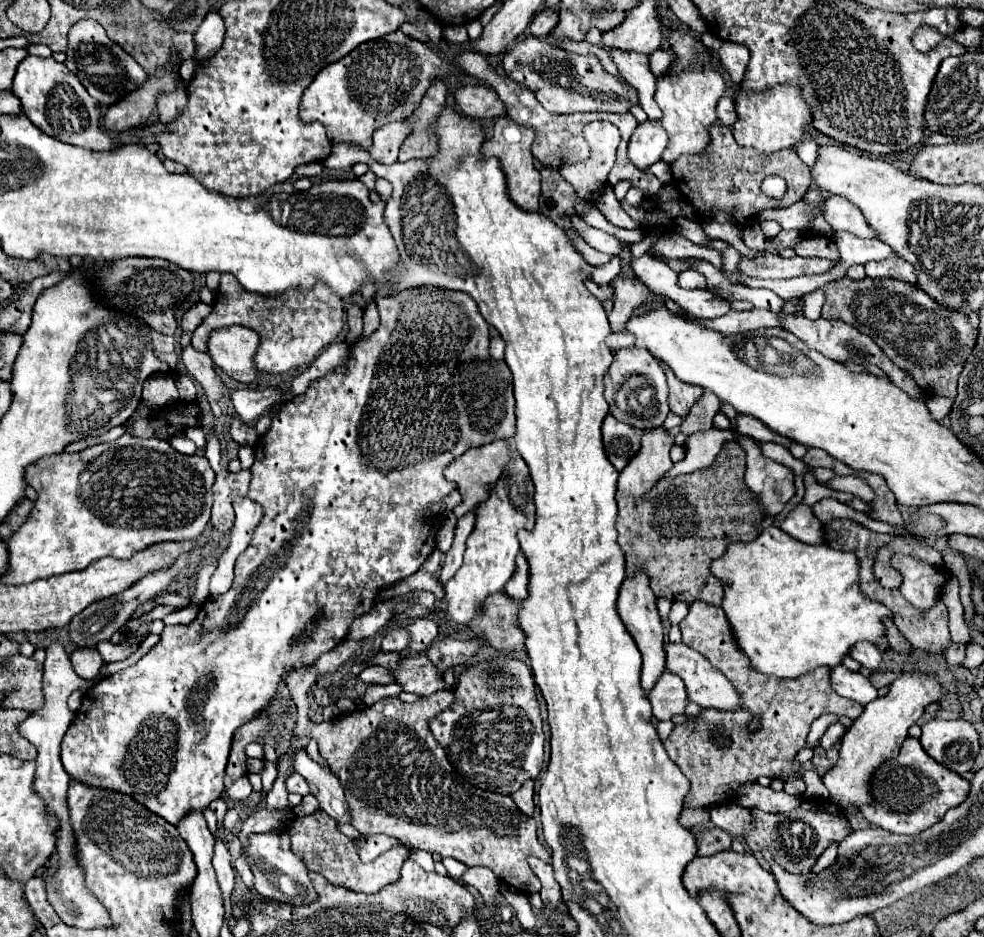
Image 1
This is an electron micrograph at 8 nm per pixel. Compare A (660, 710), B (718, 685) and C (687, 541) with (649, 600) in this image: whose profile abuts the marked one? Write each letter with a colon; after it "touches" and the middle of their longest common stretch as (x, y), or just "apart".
A: touches (656, 681)
B: touches (665, 657)
C: touches (649, 580)

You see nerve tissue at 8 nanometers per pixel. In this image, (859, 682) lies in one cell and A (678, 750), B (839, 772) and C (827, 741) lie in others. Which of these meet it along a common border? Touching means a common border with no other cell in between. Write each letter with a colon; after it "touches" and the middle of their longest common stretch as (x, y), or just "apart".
A: touches (840, 695)
B: touches (871, 701)
C: apart

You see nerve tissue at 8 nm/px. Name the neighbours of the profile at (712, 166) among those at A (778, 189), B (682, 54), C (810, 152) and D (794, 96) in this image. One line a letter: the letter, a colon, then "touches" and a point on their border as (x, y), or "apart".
A: touches (768, 195)
B: touches (703, 150)
C: touches (801, 159)
D: touches (755, 148)

